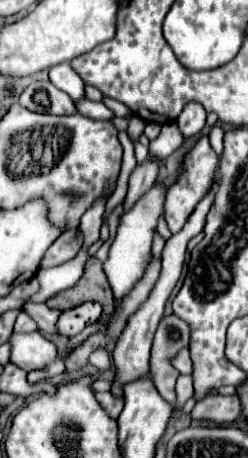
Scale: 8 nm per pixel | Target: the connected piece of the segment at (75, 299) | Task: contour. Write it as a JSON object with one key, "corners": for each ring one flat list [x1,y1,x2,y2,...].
{"corners":[[89,258,85,262,85,272,81,276,81,280,69,288,63,290,59,294,55,294,53,298,47,300,47,306,51,308,59,308,59,310,67,310,73,306,79,306,81,302,87,300,97,300,105,306,105,316,113,310,113,292,109,290,109,282,101,270,101,262,97,258]]}

